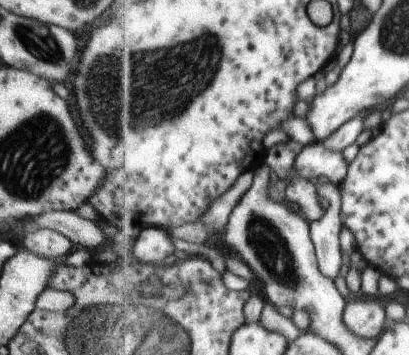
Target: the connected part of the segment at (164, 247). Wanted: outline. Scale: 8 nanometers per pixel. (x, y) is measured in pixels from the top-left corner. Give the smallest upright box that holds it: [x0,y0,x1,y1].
[132,227,174,266]

